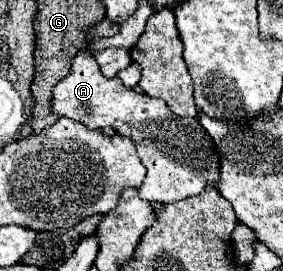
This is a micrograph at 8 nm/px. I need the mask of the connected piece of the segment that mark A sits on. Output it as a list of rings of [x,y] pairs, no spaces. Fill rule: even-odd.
[[[107,18],[89,28],[87,48],[73,58],[69,74],[53,88],[53,114],[73,118],[75,122],[85,124],[89,130],[111,128],[115,134],[131,138],[137,146],[137,154],[143,166],[147,168],[145,180],[139,186],[139,194],[147,202],[177,202],[201,194],[207,184],[215,186],[217,152],[197,118],[177,116],[161,100],[129,90],[119,78],[105,78],[101,74],[91,51],[101,38],[115,36],[117,32],[119,26]]]

